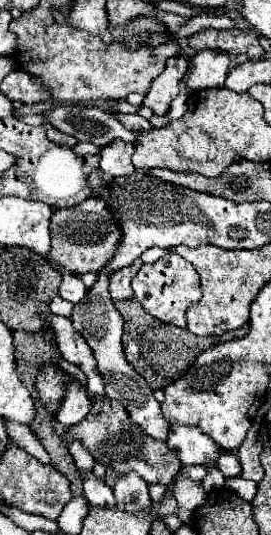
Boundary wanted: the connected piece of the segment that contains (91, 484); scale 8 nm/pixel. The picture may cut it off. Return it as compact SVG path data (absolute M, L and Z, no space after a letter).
M77 470L77 474L83 480L83 490L85 490L85 498L89 504L95 504L95 506L113 506L115 504L113 490L103 480L99 480L93 472Z

